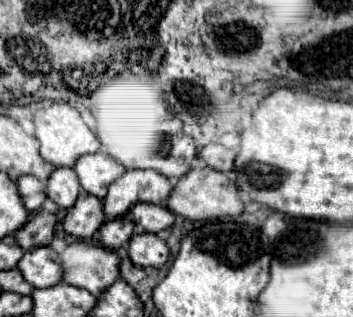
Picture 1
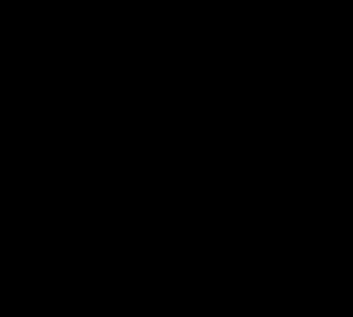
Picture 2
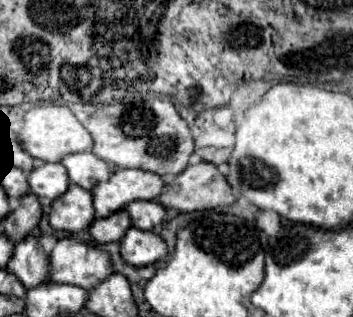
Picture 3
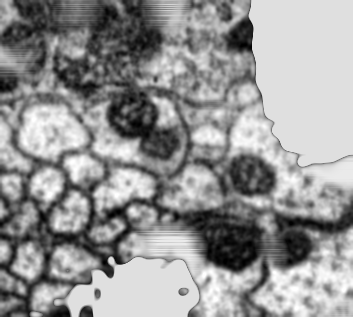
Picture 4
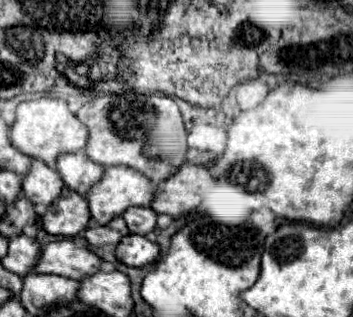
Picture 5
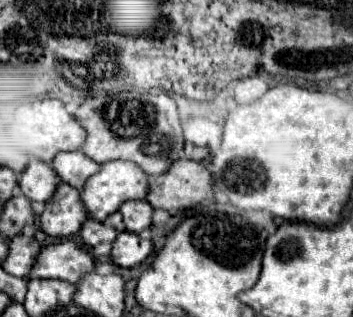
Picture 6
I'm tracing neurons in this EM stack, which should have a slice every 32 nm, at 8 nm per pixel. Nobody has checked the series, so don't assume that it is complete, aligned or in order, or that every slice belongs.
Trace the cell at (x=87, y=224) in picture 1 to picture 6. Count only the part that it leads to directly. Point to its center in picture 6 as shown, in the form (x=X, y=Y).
(x=63, y=216)

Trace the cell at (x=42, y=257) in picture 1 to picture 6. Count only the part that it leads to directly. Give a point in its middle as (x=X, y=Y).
(x=24, y=250)

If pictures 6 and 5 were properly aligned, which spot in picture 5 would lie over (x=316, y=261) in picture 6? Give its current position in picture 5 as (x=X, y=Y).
(x=312, y=262)

